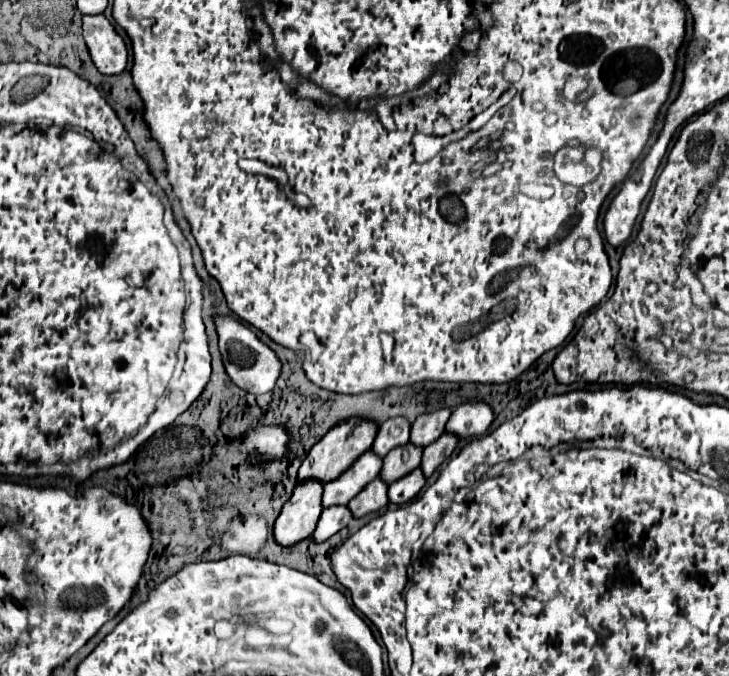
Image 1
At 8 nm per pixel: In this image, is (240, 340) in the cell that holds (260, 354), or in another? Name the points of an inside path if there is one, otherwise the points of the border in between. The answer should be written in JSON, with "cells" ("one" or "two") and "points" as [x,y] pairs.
{"cells":"one","points":[[252,342]]}

